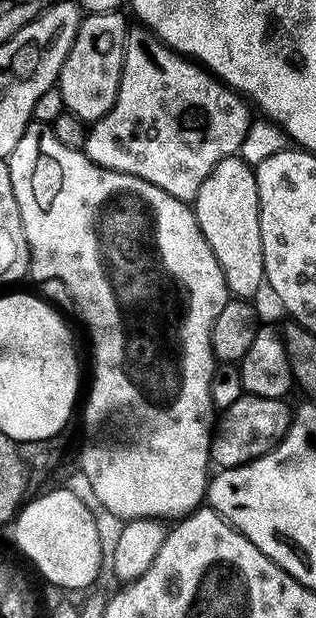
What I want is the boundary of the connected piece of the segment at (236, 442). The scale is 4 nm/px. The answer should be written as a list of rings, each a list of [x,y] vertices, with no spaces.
[[[244,395],[228,407],[217,422],[210,439],[210,460],[218,469],[231,469],[255,461],[277,445],[289,429],[292,420],[291,406],[276,397]]]

